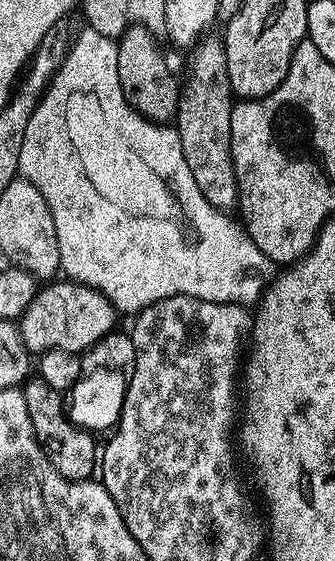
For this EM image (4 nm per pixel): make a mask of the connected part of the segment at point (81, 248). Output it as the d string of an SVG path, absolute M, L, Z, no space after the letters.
M86 30L75 42L74 49L65 53L61 67L43 92L28 122L28 130L24 130L24 146L20 146L18 170L21 179L32 182L32 186L36 186L40 194L44 194L44 202L48 202L48 210L52 210L52 222L56 222L56 242L60 242L61 271L67 272L70 275L67 277L73 283L86 284L104 294L104 298L108 298L110 305L119 313L137 314L148 306L173 296L195 296L208 302L254 306L261 300L267 283L276 275L276 265L258 249L256 242L252 242L241 223L235 217L233 220L223 209L208 202L204 194L200 194L200 186L196 186L196 178L192 178L192 170L188 170L188 162L184 162L184 150L180 146L177 127L145 120L124 98L124 90L120 90L118 45L115 37Z

